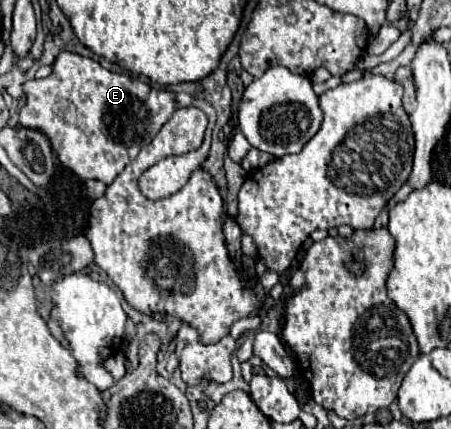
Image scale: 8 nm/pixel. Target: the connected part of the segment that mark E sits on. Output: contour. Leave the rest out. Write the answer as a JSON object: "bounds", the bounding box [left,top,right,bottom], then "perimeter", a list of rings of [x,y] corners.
{"bounds":[20,52,216,190],"perimeter":[[[60,52],[52,74],[42,80],[34,78],[24,82],[24,94],[26,106],[22,108],[20,124],[46,134],[60,164],[82,180],[94,178],[110,184],[122,172],[122,168],[138,156],[140,148],[152,142],[172,112],[182,106],[200,108],[208,116],[208,128],[202,146],[194,152],[192,162],[186,162],[186,176],[180,176],[180,182],[170,182],[174,190],[186,184],[190,174],[202,166],[210,150],[210,134],[216,122],[216,112],[206,100],[186,92],[154,90],[130,74],[110,72],[96,60],[80,54]]]}

